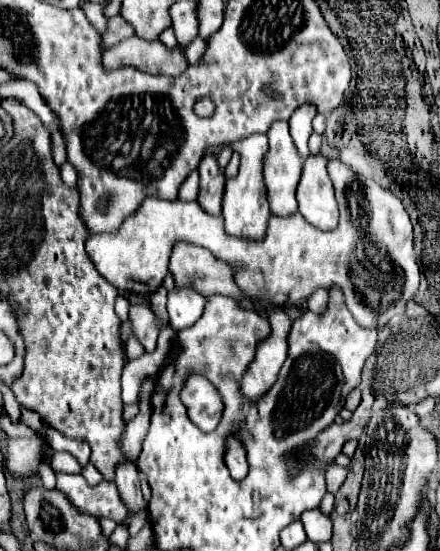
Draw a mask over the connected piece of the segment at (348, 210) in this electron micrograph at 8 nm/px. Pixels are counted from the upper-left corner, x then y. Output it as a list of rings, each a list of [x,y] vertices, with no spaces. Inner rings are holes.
[[[339,159],[329,161],[329,175],[331,175],[331,181],[333,181],[333,187],[335,187],[335,197],[337,197],[337,201],[339,201],[339,211],[341,211],[339,225],[337,225],[333,231],[315,229],[311,223],[307,223],[307,221],[303,219],[301,213],[293,213],[293,215],[289,215],[289,217],[275,217],[275,215],[271,215],[265,239],[263,239],[261,243],[249,243],[249,241],[245,241],[245,239],[237,239],[237,237],[227,235],[225,229],[223,229],[223,217],[221,217],[221,215],[219,215],[219,217],[213,217],[213,215],[205,213],[203,209],[199,209],[199,203],[197,203],[197,201],[189,201],[189,203],[187,203],[187,201],[163,201],[163,199],[157,199],[157,197],[147,197],[147,199],[143,201],[143,205],[139,207],[139,211],[137,211],[135,215],[127,217],[127,219],[123,221],[121,229],[119,229],[115,235],[113,235],[113,233],[91,235],[91,237],[87,239],[87,253],[89,253],[95,269],[97,269],[113,287],[123,289],[123,291],[127,289],[127,291],[131,291],[131,293],[151,295],[153,291],[159,289],[163,277],[165,277],[167,271],[169,271],[167,267],[169,267],[171,245],[173,245],[175,241],[187,241],[187,243],[191,243],[191,245],[199,245],[199,247],[209,249],[217,259],[225,261],[227,265],[231,263],[233,273],[237,273],[237,275],[235,275],[235,283],[237,283],[237,285],[241,287],[241,291],[243,291],[245,295],[249,295],[251,299],[265,299],[265,301],[269,301],[269,303],[273,303],[273,305],[299,305],[299,303],[307,301],[317,287],[323,287],[323,289],[327,289],[327,291],[329,291],[331,287],[337,287],[337,289],[341,289],[341,293],[343,293],[343,297],[345,297],[345,303],[347,303],[347,309],[351,311],[351,315],[355,317],[355,321],[357,321],[359,325],[363,325],[363,327],[383,327],[383,325],[387,325],[387,323],[391,321],[393,315],[397,315],[397,313],[401,313],[401,311],[405,309],[407,301],[415,295],[415,291],[417,291],[417,287],[419,287],[419,267],[417,267],[417,261],[415,261],[415,255],[413,255],[413,227],[411,227],[409,215],[407,215],[407,211],[403,209],[403,203],[401,203],[391,191],[381,189],[379,183],[375,183],[375,181],[359,181],[357,177],[355,177],[355,181],[351,181],[351,169],[345,167]]]

